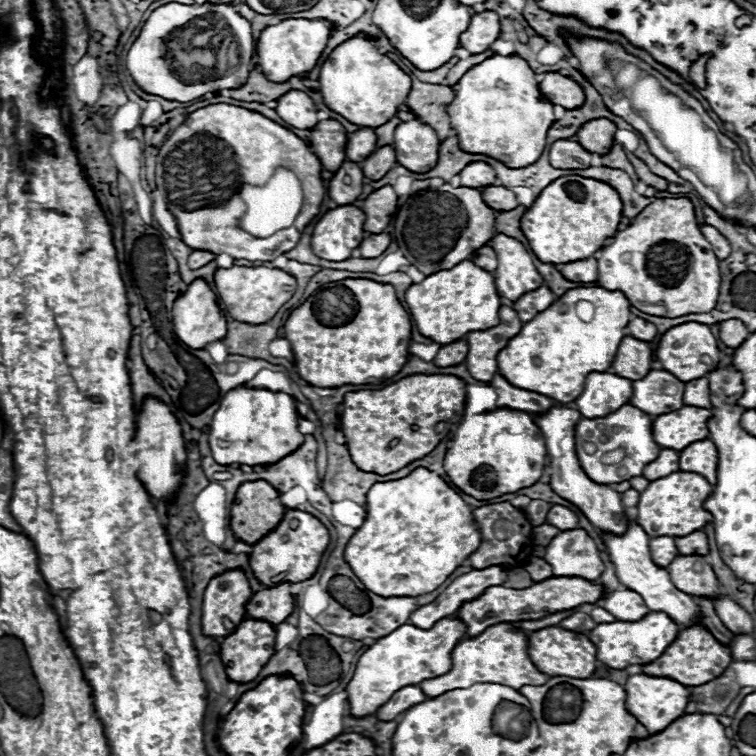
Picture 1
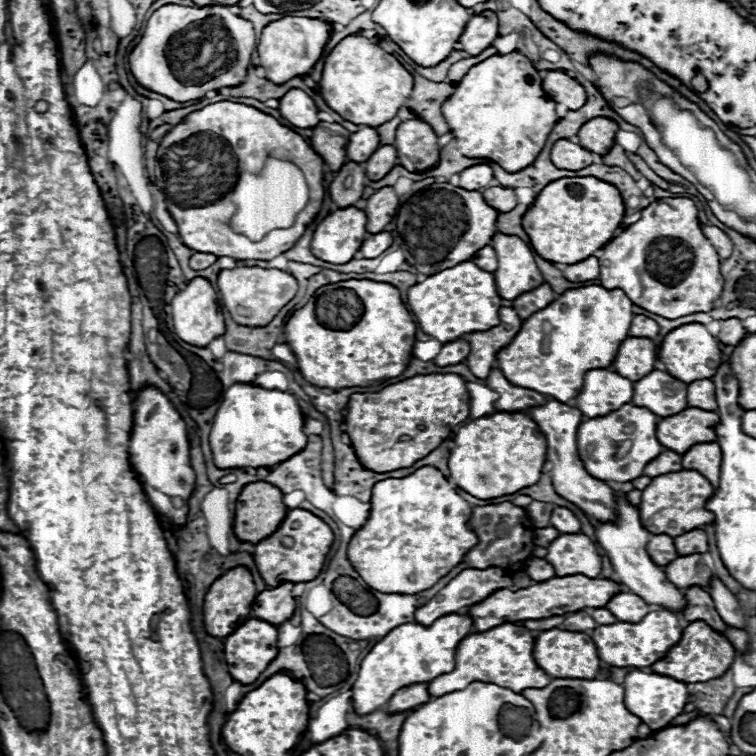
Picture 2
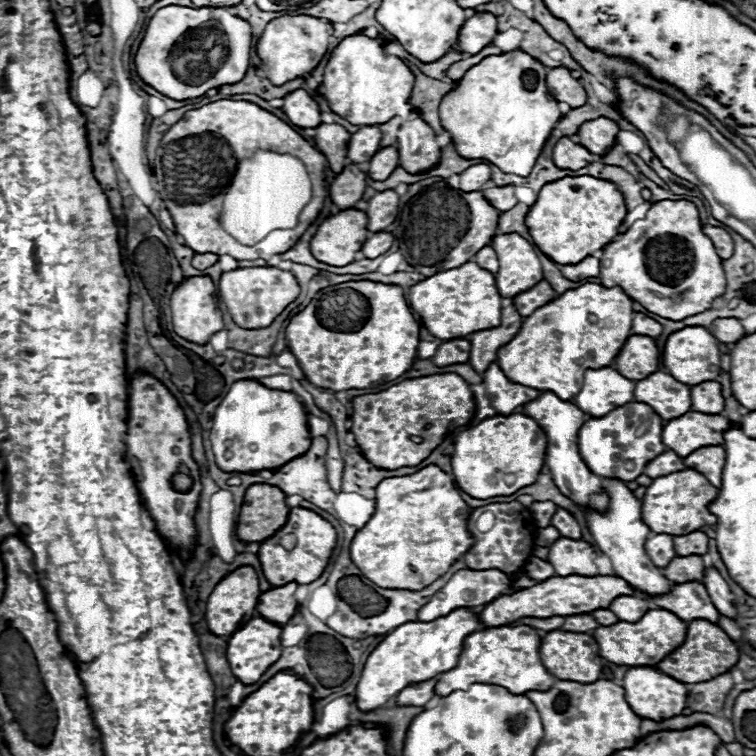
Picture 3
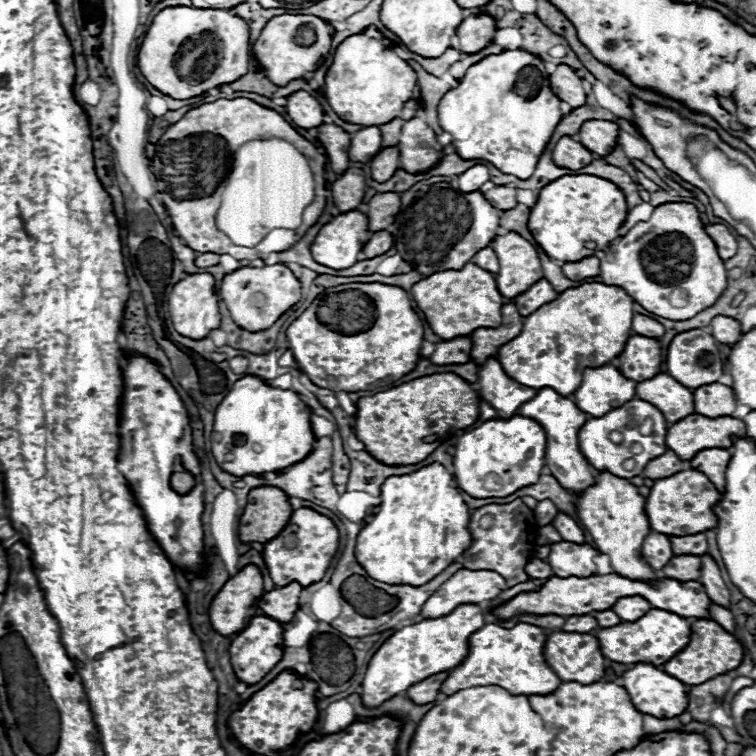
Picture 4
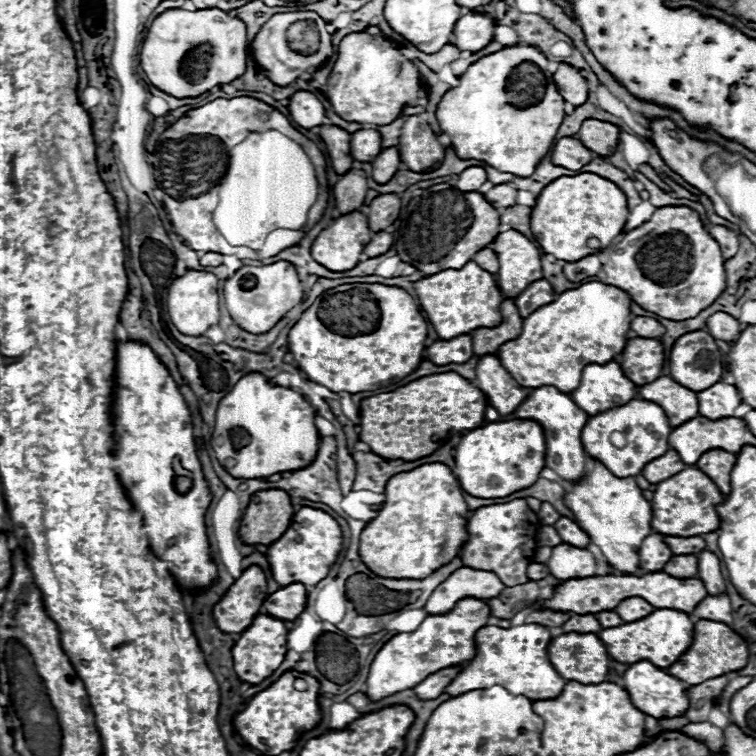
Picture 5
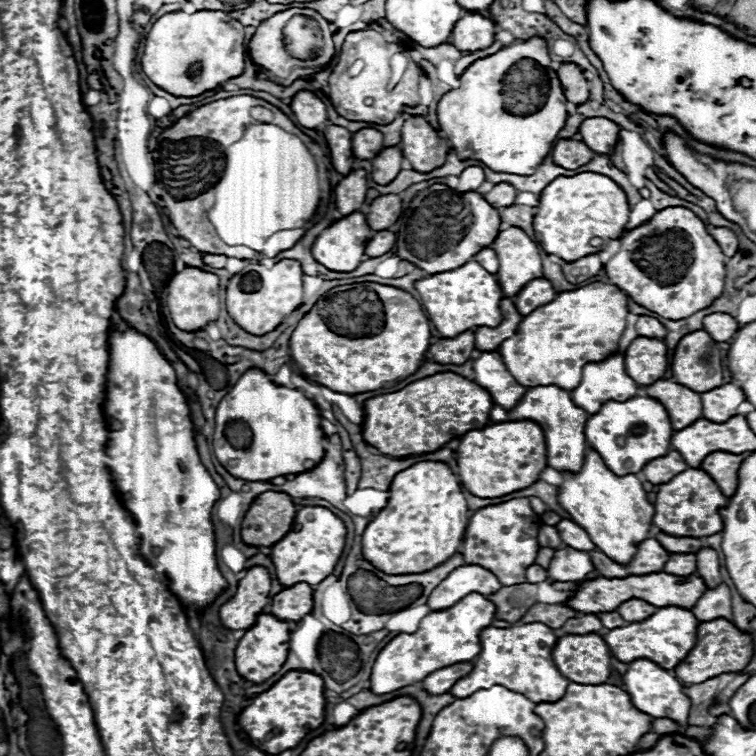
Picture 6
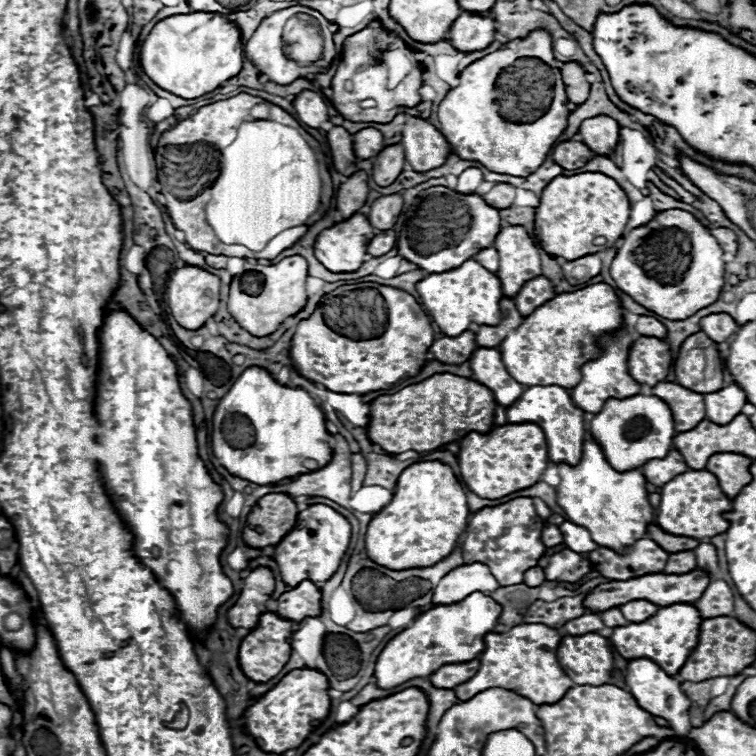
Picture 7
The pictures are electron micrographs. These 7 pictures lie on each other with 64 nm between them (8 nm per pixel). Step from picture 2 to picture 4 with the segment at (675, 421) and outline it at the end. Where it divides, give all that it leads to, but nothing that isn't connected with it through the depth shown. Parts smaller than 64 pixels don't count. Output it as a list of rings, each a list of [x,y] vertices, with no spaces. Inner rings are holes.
[[[690,414],[668,428],[666,446],[682,460],[692,460],[704,448],[730,448],[732,436],[748,438],[742,420],[732,416],[708,418],[702,414]]]

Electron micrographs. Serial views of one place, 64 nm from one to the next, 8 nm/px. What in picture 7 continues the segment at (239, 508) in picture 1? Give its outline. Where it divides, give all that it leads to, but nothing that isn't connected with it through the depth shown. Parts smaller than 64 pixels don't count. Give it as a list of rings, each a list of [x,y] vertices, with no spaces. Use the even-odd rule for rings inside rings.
[[[266,494],[246,518],[244,542],[252,548],[276,546],[296,524],[298,506],[288,494]]]

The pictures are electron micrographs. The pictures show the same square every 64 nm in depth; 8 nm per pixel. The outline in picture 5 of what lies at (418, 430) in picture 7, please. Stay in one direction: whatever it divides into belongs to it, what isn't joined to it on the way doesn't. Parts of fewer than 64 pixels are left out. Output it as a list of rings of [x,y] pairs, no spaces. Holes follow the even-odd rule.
[[[442,372],[418,378],[394,392],[376,394],[360,402],[358,436],[374,454],[388,460],[418,460],[438,450],[450,430],[474,430],[484,424],[488,398],[456,372]],[[416,418],[416,420],[412,420]]]

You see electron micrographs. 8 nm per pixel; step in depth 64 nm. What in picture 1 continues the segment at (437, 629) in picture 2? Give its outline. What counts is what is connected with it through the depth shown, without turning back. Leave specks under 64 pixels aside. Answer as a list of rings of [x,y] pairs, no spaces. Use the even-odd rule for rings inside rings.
[[[442,618],[428,630],[404,624],[396,628],[392,634],[376,640],[360,656],[354,678],[346,686],[350,714],[356,718],[374,714],[384,702],[388,702],[388,698],[396,690],[446,674],[452,668],[452,650],[464,638],[464,634],[466,634],[464,622],[460,622],[458,618]]]

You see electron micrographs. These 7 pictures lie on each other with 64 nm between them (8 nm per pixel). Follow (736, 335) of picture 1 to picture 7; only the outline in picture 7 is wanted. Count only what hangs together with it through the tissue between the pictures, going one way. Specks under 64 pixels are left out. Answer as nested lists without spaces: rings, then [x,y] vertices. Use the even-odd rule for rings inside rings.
[[[720,312],[720,314],[710,314],[702,318],[700,330],[708,334],[708,338],[712,338],[714,342],[726,342],[730,336],[734,336],[734,332],[738,330],[738,324],[734,322],[732,316]]]

